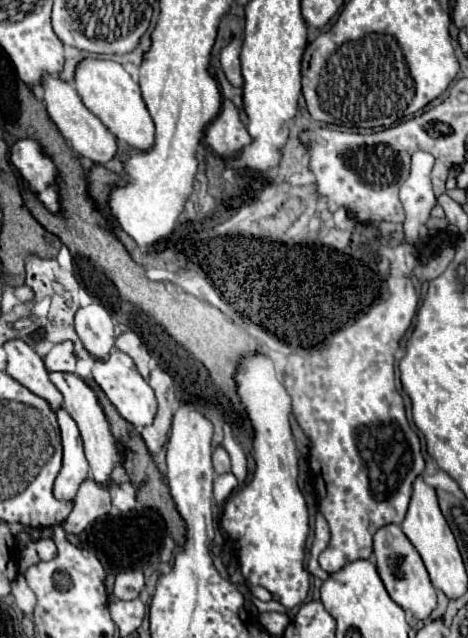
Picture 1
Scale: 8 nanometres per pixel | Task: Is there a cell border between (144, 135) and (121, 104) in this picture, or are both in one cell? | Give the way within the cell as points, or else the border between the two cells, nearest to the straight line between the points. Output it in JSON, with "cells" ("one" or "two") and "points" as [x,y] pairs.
{"cells":"one","points":[[137,136]]}

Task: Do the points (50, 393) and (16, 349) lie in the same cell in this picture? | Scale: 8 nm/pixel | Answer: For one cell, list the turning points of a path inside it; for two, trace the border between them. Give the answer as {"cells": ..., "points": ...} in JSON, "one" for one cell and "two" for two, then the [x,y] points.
{"cells":"one","points":[[25,376]]}

